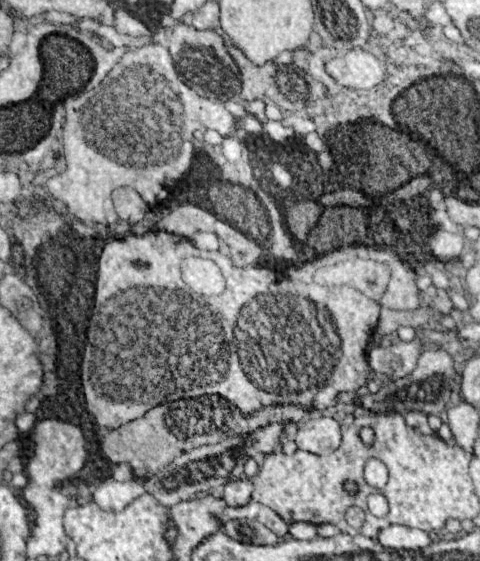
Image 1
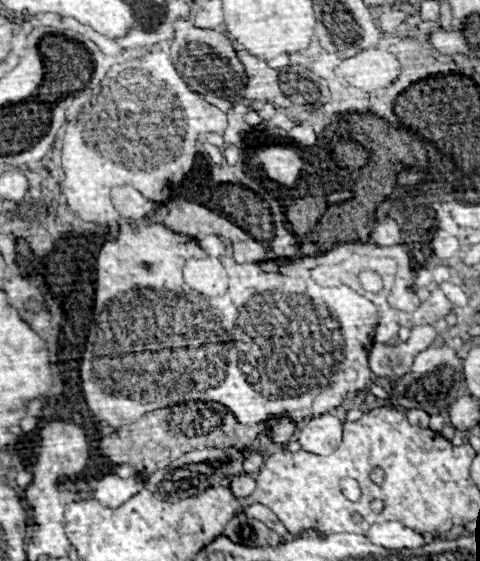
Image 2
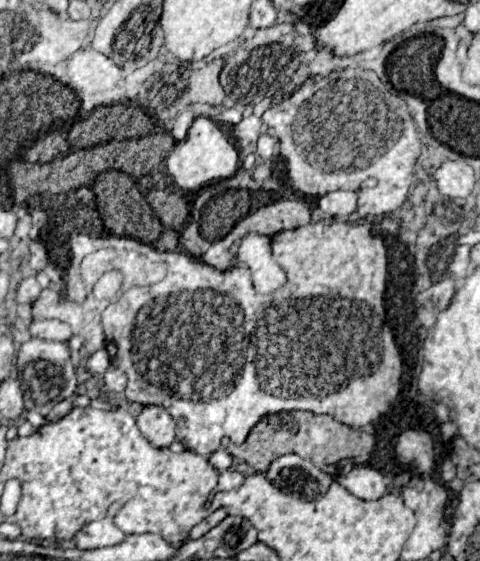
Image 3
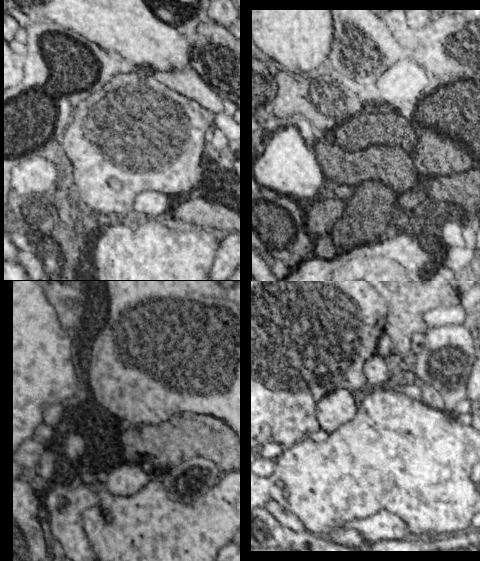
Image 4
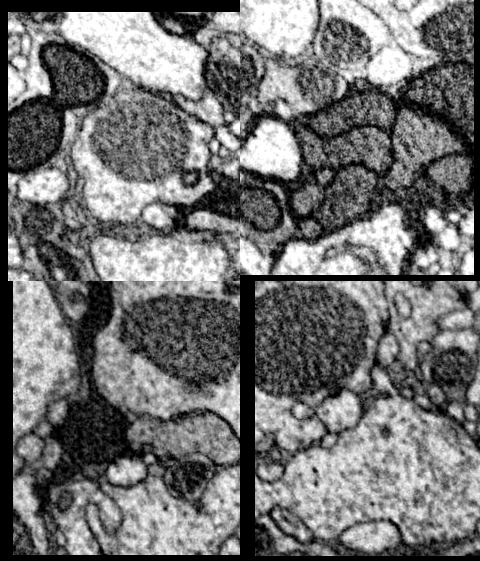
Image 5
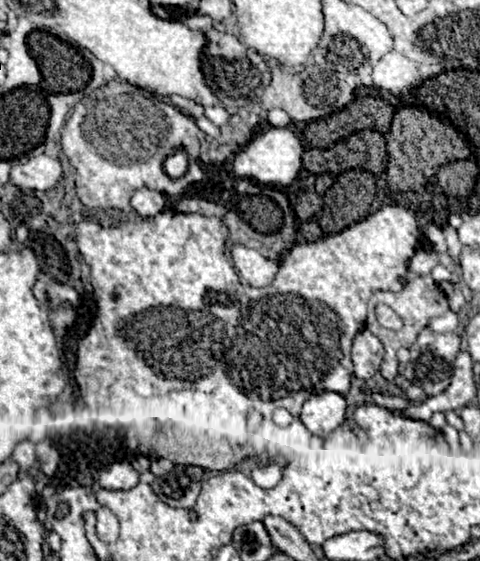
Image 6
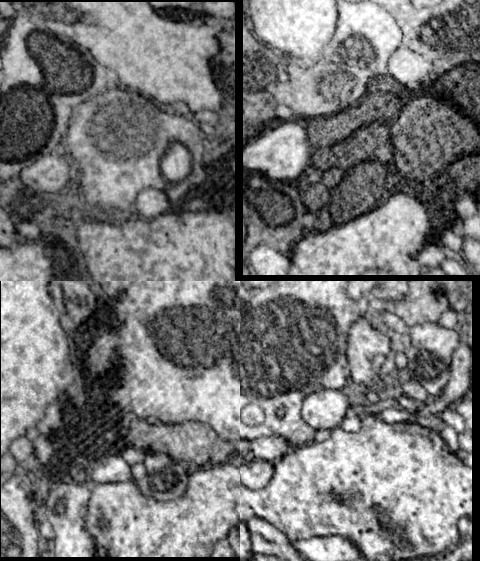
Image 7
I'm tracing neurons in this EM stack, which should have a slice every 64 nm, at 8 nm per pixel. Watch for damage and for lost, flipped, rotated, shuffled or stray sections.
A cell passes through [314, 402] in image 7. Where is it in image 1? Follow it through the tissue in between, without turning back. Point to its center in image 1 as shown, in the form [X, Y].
[322, 436]

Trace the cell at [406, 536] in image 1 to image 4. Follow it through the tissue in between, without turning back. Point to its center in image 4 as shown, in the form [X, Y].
[383, 526]

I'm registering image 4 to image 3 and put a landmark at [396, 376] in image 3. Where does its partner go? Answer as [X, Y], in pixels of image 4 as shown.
[95, 375]

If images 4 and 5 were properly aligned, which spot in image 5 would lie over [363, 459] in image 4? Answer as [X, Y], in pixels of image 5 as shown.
[366, 465]

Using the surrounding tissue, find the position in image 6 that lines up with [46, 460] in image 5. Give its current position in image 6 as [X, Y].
[40, 467]

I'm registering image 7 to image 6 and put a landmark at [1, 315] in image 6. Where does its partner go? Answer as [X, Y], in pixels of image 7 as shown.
[9, 310]

